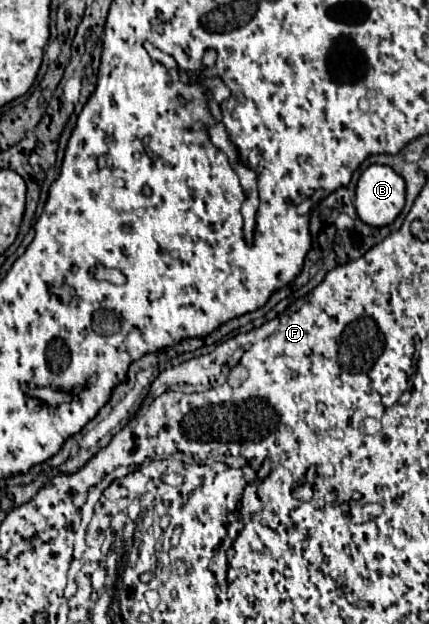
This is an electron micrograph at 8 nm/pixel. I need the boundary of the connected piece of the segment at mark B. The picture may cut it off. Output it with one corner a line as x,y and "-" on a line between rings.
369,165
355,189
355,209
363,223
391,225
405,205
405,181
387,165

